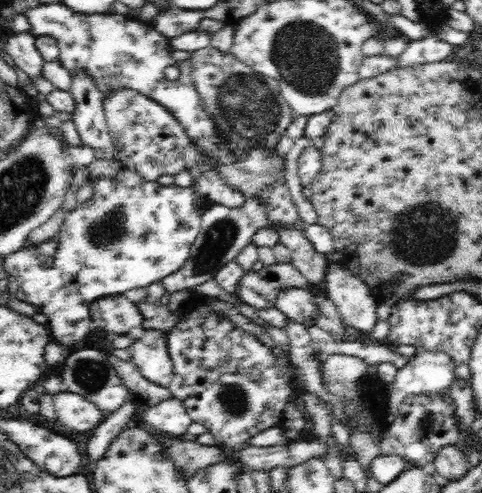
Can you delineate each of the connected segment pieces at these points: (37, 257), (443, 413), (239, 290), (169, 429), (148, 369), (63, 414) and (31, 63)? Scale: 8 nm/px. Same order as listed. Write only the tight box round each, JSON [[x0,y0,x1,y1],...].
[[2,168,214,348],[382,396,460,468],[234,264,312,312],[144,398,194,438],[132,330,174,388],[54,390,106,434],[4,34,46,80]]

